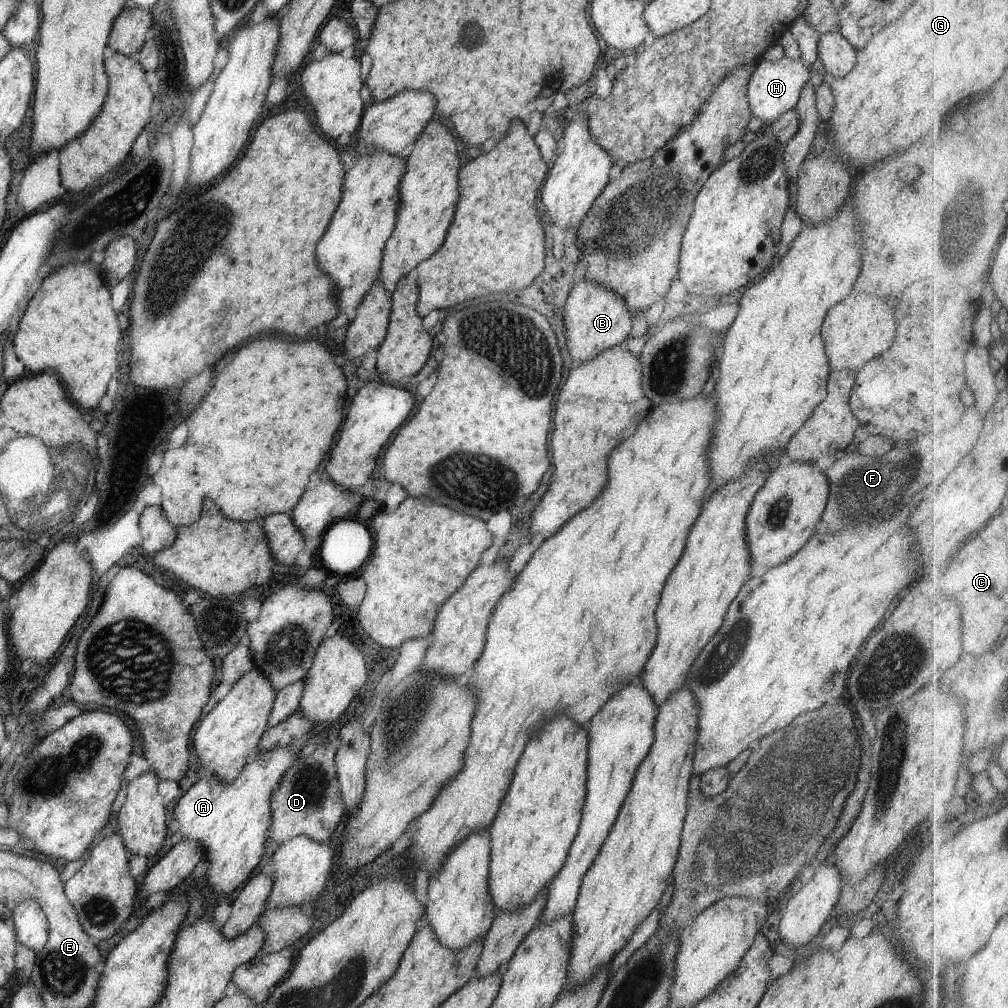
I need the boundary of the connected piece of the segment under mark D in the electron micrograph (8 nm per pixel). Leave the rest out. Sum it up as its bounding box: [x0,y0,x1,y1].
[268,742,346,845]

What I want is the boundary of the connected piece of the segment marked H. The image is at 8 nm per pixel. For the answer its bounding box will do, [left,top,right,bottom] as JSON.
[747,57,814,127]

